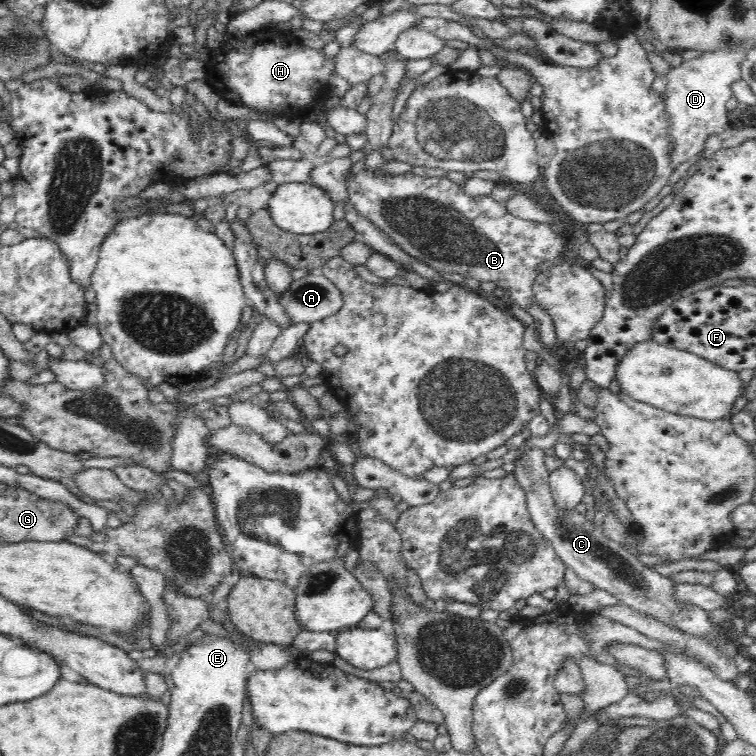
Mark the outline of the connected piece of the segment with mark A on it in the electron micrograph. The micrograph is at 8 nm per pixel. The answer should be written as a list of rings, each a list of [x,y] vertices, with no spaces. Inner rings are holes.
[[[317,271],[294,280],[284,294],[276,294],[276,299],[292,319],[292,324],[322,320],[336,314],[344,304],[340,289]]]

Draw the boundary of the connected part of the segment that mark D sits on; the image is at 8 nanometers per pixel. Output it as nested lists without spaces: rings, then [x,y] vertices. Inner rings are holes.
[[[750,47],[703,52],[701,56],[684,61],[664,74],[668,83],[662,95],[664,105],[670,114],[670,129],[674,151],[671,153],[673,171],[690,159],[697,159],[705,149],[712,135],[728,129],[726,104],[732,98],[732,84],[740,80],[740,64],[746,58]]]

